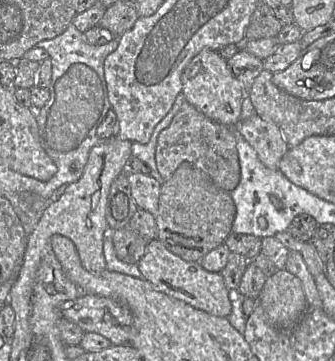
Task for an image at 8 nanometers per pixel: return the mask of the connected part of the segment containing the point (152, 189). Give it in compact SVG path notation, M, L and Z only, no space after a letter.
M126 171L136 205L154 216L158 211L161 182L151 175Z

